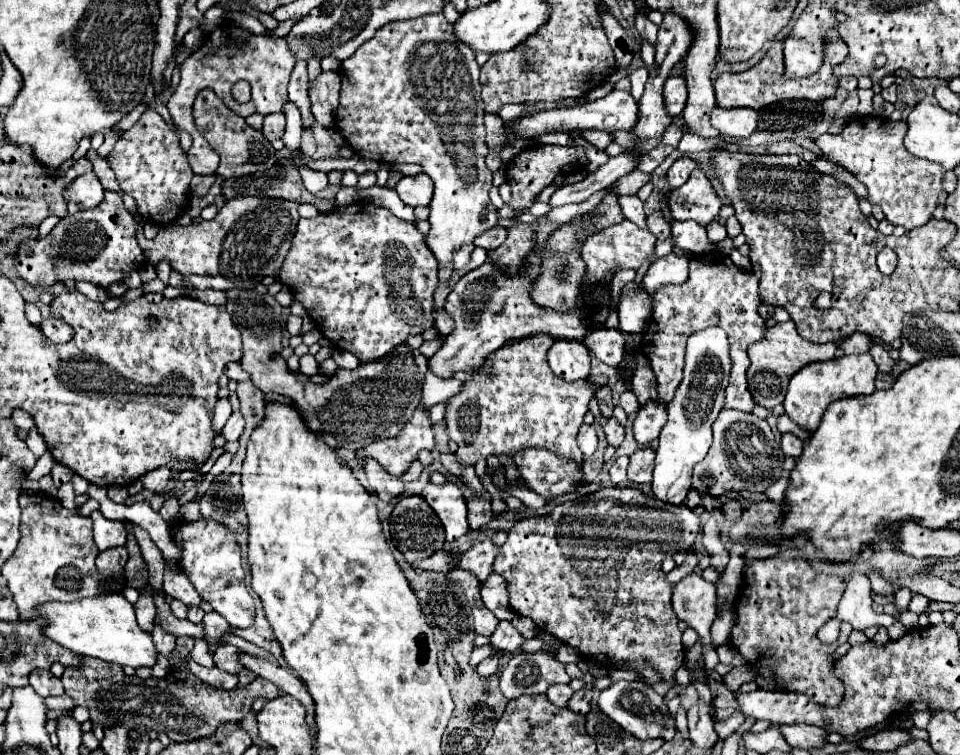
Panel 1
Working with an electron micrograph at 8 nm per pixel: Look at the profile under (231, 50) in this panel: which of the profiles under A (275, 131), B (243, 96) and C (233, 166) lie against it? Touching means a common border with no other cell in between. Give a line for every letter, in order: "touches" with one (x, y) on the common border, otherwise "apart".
A: touches (274, 112)
B: touches (251, 91)
C: touches (197, 127)

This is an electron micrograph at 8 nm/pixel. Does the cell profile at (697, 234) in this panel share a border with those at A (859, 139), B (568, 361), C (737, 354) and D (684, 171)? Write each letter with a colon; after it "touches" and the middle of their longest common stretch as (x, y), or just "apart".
A: apart
B: apart
C: touches (702, 252)
D: apart

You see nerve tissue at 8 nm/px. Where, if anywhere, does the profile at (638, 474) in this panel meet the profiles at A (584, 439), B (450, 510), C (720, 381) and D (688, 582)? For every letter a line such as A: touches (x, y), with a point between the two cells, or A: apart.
A: apart
B: apart
C: touches (654, 467)
D: apart

